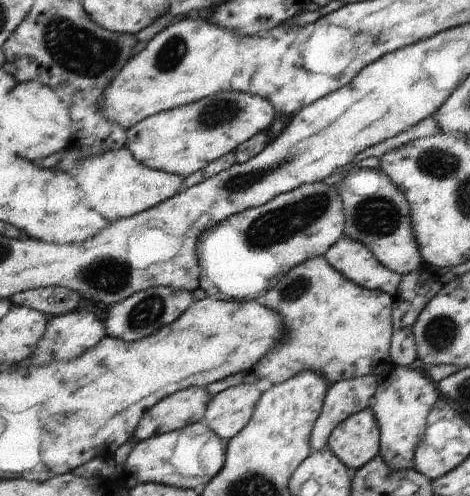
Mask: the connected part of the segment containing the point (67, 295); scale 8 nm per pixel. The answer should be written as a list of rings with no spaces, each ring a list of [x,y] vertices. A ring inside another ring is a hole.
[[[41,287],[14,294],[8,298],[12,304],[31,307],[48,318],[75,311],[82,296],[65,287]]]

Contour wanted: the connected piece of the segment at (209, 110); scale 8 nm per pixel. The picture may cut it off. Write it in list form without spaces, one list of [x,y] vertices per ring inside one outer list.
[[[221,91],[194,103],[168,110],[126,129],[125,148],[140,165],[184,179],[202,171],[208,164],[233,153],[240,144],[265,133],[275,122],[275,109],[264,98]]]

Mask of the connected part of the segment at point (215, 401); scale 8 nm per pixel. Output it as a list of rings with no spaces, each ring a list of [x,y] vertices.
[[[237,385],[211,396],[204,424],[219,438],[228,442],[252,419],[261,393],[255,385]]]

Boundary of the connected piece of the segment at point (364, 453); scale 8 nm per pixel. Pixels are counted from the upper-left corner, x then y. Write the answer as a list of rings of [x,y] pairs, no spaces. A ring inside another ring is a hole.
[[[368,407],[334,428],[328,450],[355,472],[379,454],[379,441],[379,425]]]

